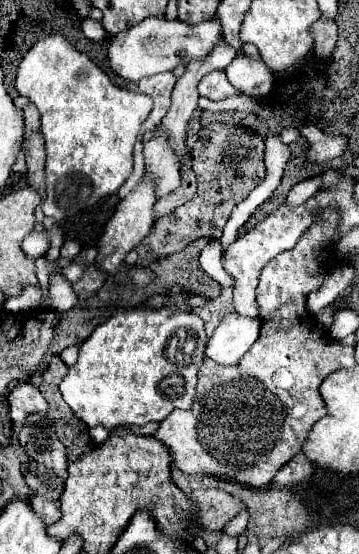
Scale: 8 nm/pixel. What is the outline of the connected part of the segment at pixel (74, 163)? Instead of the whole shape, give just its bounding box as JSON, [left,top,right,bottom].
[16,34,152,220]

